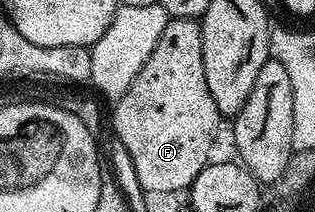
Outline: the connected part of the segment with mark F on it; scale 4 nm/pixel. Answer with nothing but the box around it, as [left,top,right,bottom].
[112,18,223,192]

